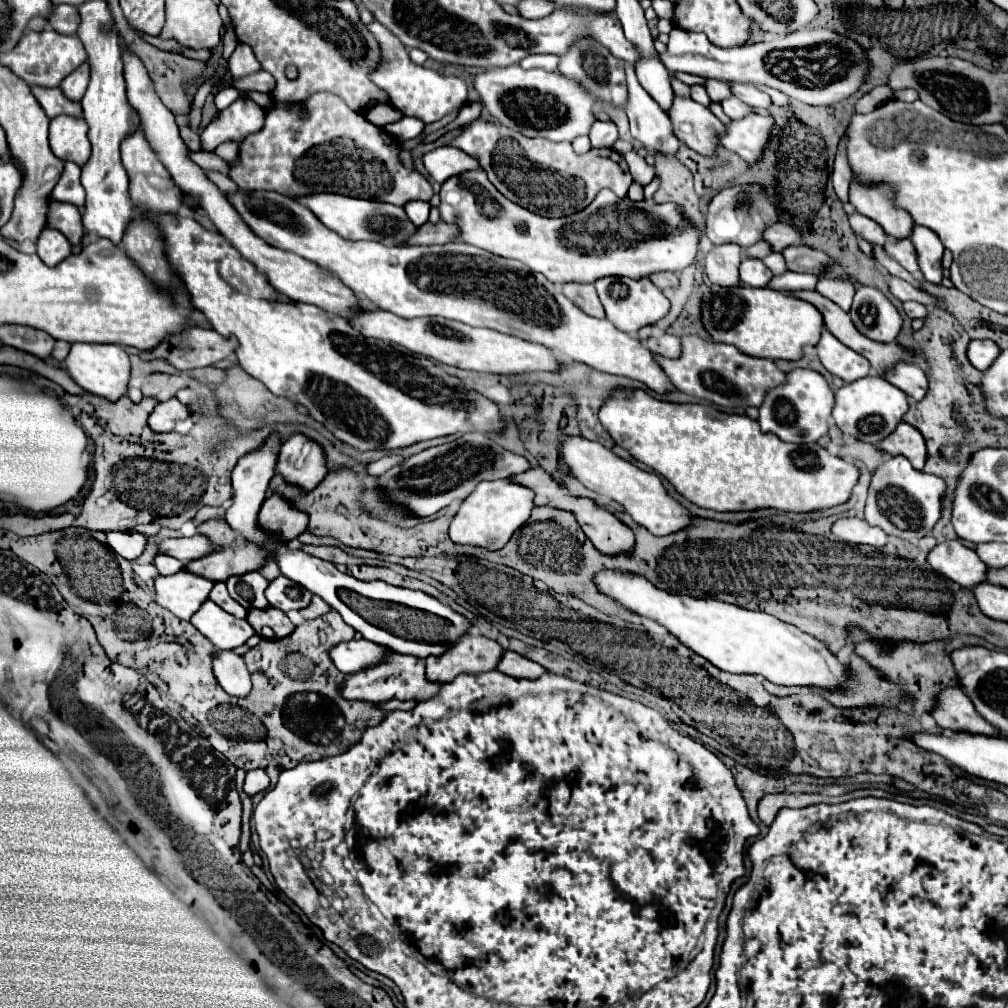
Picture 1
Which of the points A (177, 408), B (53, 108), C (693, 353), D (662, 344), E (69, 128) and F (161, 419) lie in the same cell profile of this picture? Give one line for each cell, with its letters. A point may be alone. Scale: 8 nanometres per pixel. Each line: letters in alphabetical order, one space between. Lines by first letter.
A F
B
C
D
E

